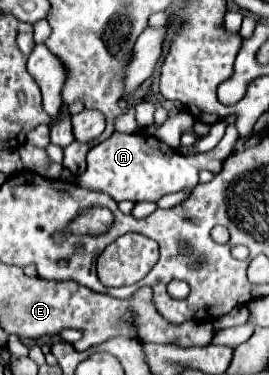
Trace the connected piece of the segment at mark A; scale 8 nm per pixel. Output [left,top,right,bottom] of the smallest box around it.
[77,126,239,202]

